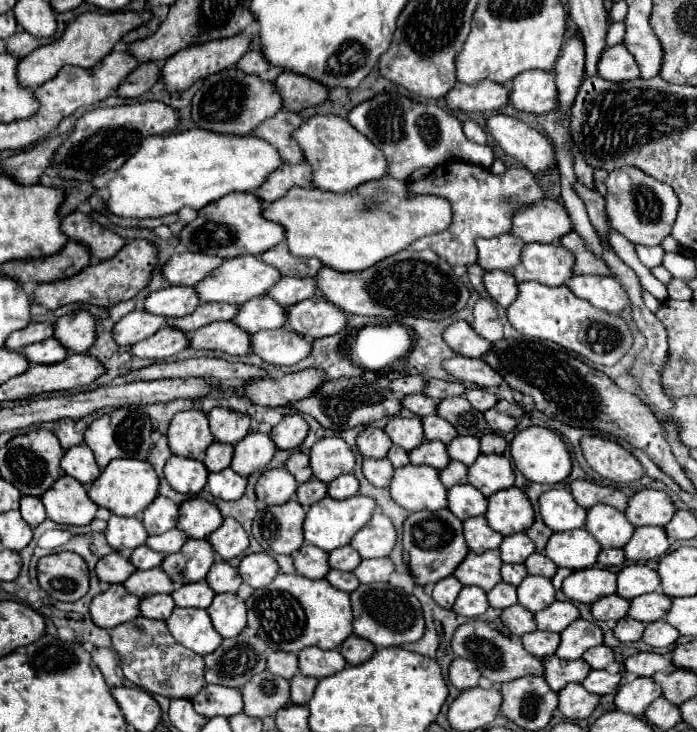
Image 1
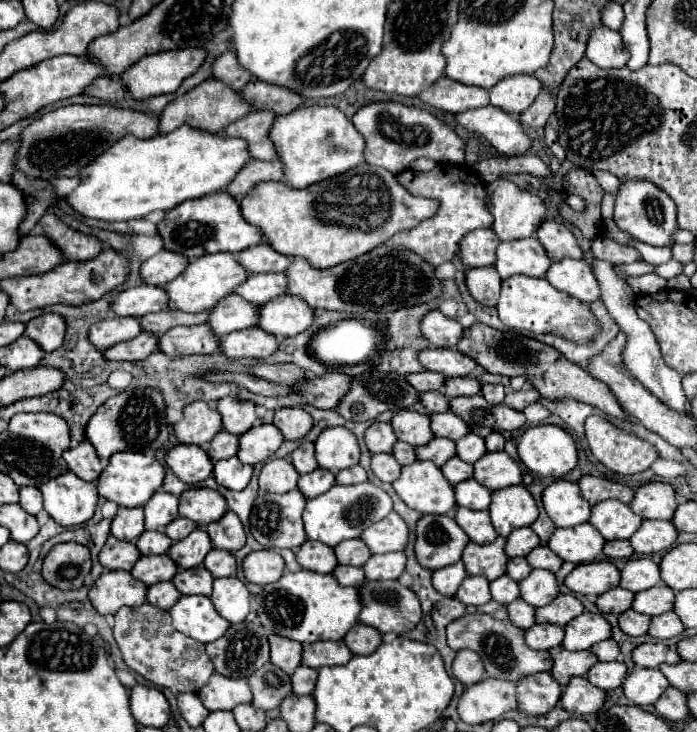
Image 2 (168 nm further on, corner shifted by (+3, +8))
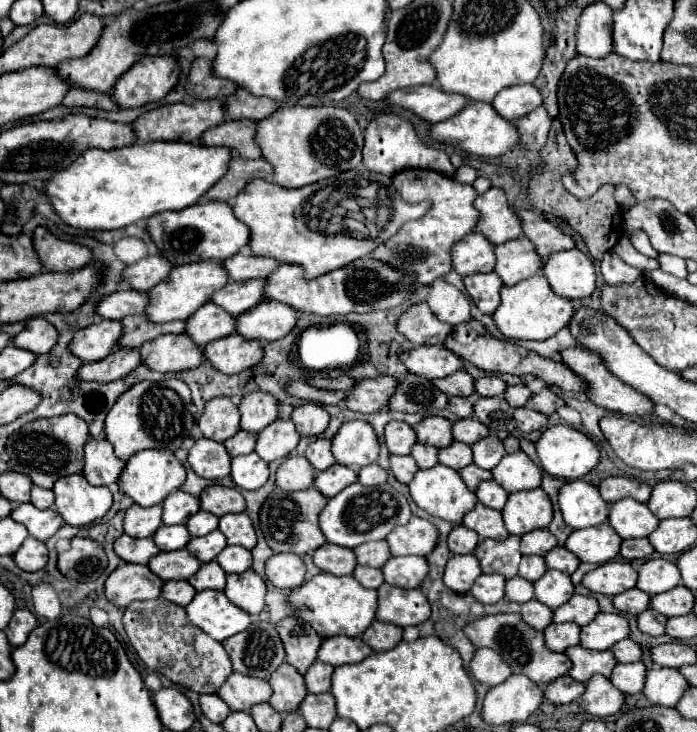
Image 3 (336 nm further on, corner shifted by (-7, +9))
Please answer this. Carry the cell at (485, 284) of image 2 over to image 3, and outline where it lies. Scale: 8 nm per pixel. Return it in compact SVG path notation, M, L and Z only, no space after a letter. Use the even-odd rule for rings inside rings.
M492 271L492 273L476 273L476 275L468 275L464 277L464 285L466 285L466 293L472 297L474 305L482 311L482 313L492 313L492 309L496 309L496 303L500 303L500 277Z

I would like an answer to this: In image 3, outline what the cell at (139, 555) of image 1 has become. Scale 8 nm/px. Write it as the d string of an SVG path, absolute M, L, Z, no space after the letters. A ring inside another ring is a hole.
M160 525L154 533L154 541L162 551L176 551L188 545L190 533L186 525Z

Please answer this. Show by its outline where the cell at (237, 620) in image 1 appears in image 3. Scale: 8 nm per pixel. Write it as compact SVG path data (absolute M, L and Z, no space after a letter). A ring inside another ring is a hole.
M244 571L240 575L228 575L228 583L224 593L228 599L250 615L258 615L264 607L266 583L254 571Z

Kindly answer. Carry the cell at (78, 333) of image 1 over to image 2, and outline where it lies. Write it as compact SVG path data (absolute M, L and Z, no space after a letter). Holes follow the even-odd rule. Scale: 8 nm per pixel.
M42 314L38 318L32 318L26 324L24 336L36 340L46 352L52 352L62 346L66 336L66 320L60 314Z

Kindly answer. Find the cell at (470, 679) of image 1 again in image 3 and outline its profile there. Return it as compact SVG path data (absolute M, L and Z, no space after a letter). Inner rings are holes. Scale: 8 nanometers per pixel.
M478 649L470 663L470 673L476 681L494 687L504 683L512 675L512 669L494 649Z

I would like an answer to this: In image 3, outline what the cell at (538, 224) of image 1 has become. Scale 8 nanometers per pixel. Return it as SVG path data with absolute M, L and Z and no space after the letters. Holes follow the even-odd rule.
M492 187L486 193L478 195L474 207L480 213L476 231L482 233L490 243L498 245L522 235L520 221L516 219L516 213L508 205L506 193L502 189Z

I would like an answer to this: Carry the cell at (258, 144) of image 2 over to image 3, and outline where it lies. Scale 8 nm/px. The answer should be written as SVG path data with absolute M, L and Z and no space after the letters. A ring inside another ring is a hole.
M250 119L224 121L220 127L212 127L204 131L200 143L206 147L214 147L214 145L230 147L236 155L242 155L244 159L258 159L260 149L256 147L256 143L252 143L254 129L256 123Z

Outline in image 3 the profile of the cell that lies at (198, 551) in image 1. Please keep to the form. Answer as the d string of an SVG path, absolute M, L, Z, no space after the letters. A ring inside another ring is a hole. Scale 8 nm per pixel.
M216 529L204 537L194 537L190 539L190 543L186 545L188 551L192 551L202 563L208 563L212 559L216 559L216 555L226 547L226 537Z

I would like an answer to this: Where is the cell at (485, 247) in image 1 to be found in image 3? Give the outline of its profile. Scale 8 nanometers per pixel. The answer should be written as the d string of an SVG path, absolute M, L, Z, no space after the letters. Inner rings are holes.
M476 231L468 233L458 243L454 243L450 249L452 269L460 277L494 271L496 255L494 255L492 247L494 245L488 243L488 239L484 239L482 235L476 235Z

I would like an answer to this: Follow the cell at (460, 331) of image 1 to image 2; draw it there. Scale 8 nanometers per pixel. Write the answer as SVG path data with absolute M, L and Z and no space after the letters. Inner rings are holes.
M432 310L422 318L422 334L442 348L456 348L464 336L464 326L458 320L444 316L440 310Z

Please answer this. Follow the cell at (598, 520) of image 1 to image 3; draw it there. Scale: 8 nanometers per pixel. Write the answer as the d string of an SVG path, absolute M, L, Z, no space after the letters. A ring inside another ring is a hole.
M622 499L612 503L608 521L622 539L648 537L660 523L648 505L642 505L636 499Z

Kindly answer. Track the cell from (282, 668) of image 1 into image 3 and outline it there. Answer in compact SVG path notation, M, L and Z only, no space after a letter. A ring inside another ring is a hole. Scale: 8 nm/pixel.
M286 617L276 623L276 629L280 633L280 639L286 649L286 663L296 667L302 675L308 671L308 667L316 661L316 653L322 643L322 635L318 635L308 623Z

